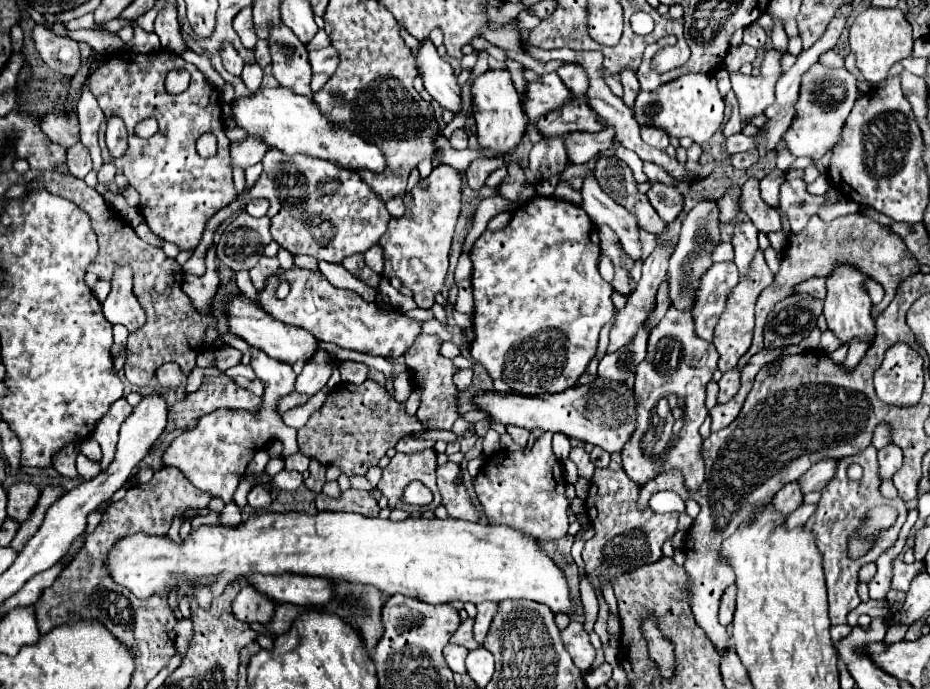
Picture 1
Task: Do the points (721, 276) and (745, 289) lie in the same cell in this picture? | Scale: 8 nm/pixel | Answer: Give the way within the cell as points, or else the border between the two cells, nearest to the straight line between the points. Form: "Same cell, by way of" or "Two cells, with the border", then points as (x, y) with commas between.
Two cells, with the border (712, 342), (717, 321), (724, 311), (725, 303), (727, 302), (727, 295), (738, 283), (738, 274), (740, 274)

